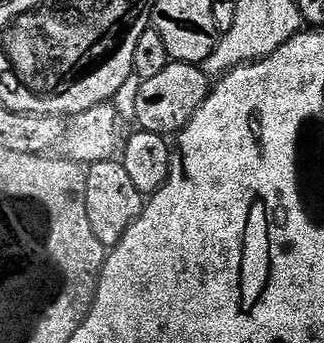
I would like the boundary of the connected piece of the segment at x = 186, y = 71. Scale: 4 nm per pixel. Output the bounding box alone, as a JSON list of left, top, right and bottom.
[136,61,211,136]

